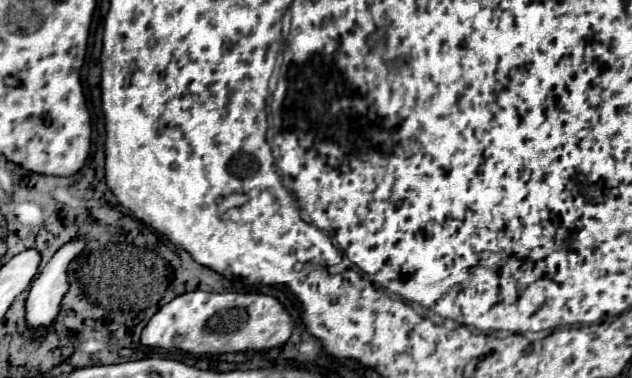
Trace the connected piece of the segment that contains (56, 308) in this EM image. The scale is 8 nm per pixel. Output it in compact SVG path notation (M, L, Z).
M74 239L62 249L56 251L56 255L48 261L40 277L30 285L30 293L26 299L26 321L32 327L40 327L46 331L50 323L56 319L60 313L60 301L66 295L68 289L68 265L70 261L82 253L84 241Z

